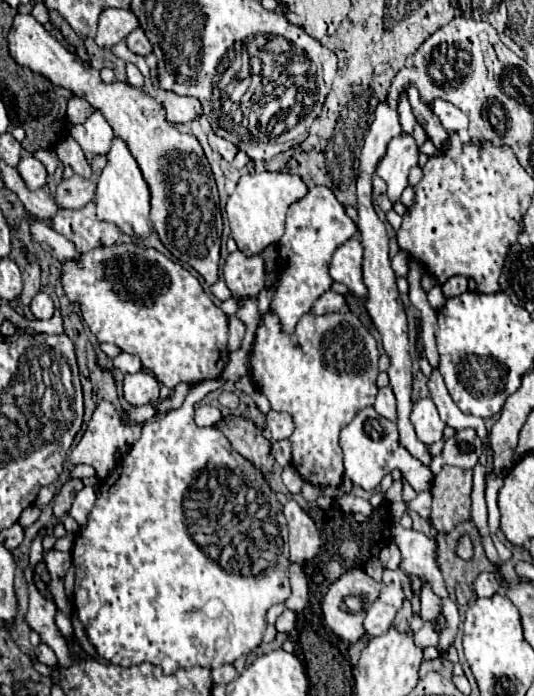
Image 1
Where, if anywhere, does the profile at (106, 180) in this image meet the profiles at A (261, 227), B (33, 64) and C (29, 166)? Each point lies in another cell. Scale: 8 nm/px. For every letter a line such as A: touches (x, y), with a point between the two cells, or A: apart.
A: apart
B: touches (142, 176)
C: apart

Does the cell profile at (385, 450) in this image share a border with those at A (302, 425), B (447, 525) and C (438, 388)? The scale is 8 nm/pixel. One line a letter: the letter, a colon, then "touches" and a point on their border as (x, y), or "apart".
A: touches (342, 430)
B: touches (431, 481)
C: apart

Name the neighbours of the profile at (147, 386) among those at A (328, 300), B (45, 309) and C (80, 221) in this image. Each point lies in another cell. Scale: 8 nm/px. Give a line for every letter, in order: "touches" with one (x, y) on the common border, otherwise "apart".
A: apart
B: apart
C: apart

